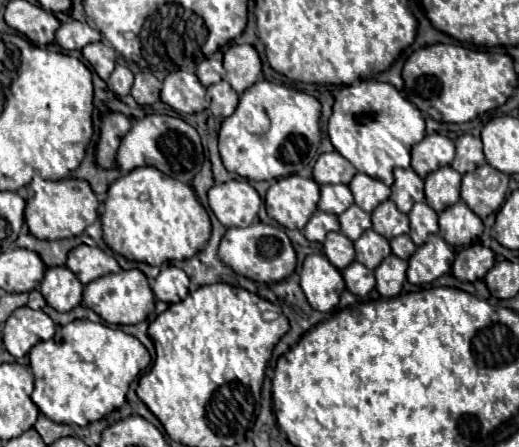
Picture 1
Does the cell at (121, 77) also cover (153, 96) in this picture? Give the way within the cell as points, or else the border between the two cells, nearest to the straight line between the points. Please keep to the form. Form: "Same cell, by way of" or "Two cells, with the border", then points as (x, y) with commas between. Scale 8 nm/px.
Two cells, with the border (131, 94), (132, 84), (134, 83), (135, 75)

